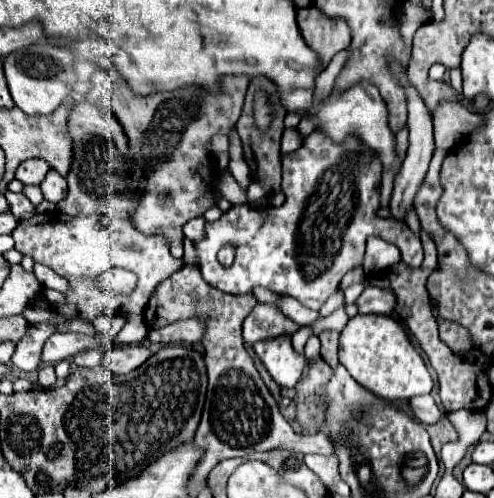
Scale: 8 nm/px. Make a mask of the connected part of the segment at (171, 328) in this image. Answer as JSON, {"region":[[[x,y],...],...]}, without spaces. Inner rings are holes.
{"region":[[[186,319],[176,321],[172,325],[166,325],[162,329],[152,329],[148,333],[148,339],[152,343],[196,343],[204,335],[204,325],[198,319]]]}

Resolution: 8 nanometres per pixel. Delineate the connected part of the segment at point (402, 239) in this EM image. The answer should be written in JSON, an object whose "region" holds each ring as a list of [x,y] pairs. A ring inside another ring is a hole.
{"region":[[[312,131],[298,151],[281,156],[281,164],[282,191],[286,195],[282,207],[258,210],[248,205],[232,205],[230,211],[226,211],[218,221],[206,221],[204,237],[194,243],[194,251],[202,269],[202,277],[210,285],[226,293],[250,293],[254,285],[262,285],[278,295],[290,295],[304,307],[318,311],[326,303],[326,299],[338,291],[340,279],[352,267],[362,265],[366,239],[370,235],[394,243],[402,251],[402,261],[406,265],[418,267],[422,263],[422,243],[418,235],[412,233],[404,221],[398,223],[398,219],[394,217],[378,217],[376,211],[380,209],[382,165],[376,153],[366,149],[366,145],[362,145],[356,135],[348,135],[346,141],[334,143],[330,137],[326,137],[326,133]],[[226,243],[236,247],[236,259],[230,267],[222,267],[220,263],[216,263],[220,247]]]}

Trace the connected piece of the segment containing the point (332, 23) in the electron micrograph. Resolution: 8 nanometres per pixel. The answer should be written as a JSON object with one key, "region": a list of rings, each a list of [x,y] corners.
{"region":[[[314,5],[298,9],[296,21],[306,45],[318,53],[320,69],[326,69],[330,59],[350,45],[350,27],[342,19],[326,17]]]}

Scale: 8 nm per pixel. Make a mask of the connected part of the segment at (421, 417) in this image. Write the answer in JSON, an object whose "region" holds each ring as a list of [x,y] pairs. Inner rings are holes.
{"region":[[[420,395],[410,399],[410,411],[420,423],[436,423],[440,419],[440,409],[436,407],[432,395]]]}

